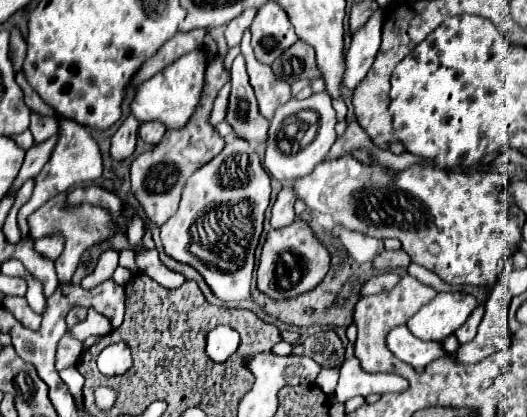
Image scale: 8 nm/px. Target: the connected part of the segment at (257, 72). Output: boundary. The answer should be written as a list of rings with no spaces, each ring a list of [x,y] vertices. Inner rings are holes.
[[[246,30],[242,36],[242,54],[246,58],[246,66],[248,66],[248,74],[250,74],[250,84],[254,88],[256,100],[258,100],[258,110],[262,112],[262,116],[266,116],[268,120],[274,116],[274,110],[282,104],[286,104],[292,94],[290,94],[290,86],[284,80],[278,80],[270,66],[260,64],[254,58],[251,45],[251,33]]]

